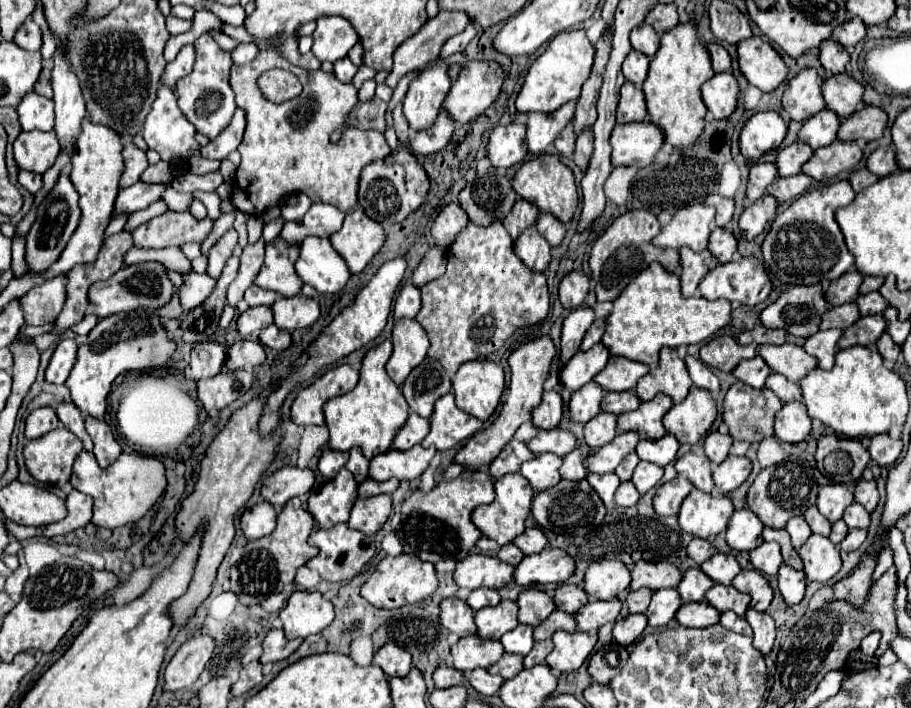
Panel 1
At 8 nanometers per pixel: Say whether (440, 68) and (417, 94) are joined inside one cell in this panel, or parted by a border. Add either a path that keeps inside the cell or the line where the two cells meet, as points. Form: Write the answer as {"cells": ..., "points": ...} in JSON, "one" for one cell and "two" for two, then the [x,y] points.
{"cells":"one","points":[[427,81]]}

